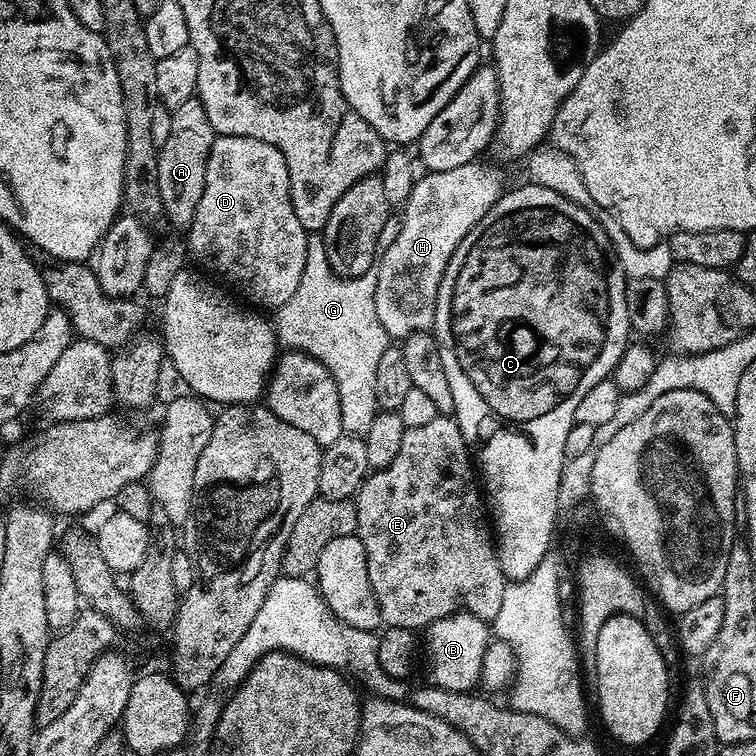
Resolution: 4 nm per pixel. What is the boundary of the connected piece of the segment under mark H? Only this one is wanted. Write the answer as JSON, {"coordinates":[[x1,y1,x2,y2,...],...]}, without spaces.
{"coordinates":[[484,162,421,175,412,187,410,198,402,205,404,213,398,216,398,238,383,249,374,268,374,308,390,338,403,338,431,329,438,286,454,250,458,250,458,242,470,234,472,227,505,191,506,183,499,170,480,163]]}

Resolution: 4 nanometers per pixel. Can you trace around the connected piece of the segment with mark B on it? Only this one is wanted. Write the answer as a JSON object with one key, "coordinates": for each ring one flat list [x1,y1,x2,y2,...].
{"coordinates":[[456,612,425,629,429,685,451,692,468,692,480,681,482,661,491,641,487,621,468,612]]}

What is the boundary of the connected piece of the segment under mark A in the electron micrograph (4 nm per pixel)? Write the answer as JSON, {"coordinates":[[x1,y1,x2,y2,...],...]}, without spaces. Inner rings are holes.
{"coordinates":[[199,98,182,102,182,106,171,109,168,133,163,133,158,148,158,194,162,198,164,220,180,230,186,230,194,222,198,202,202,202,202,186,206,186,206,162,210,146,217,134,206,118,206,110]]}

